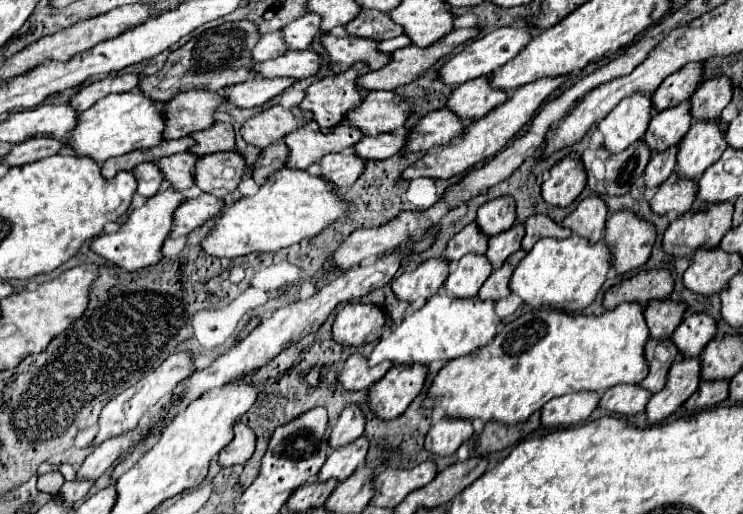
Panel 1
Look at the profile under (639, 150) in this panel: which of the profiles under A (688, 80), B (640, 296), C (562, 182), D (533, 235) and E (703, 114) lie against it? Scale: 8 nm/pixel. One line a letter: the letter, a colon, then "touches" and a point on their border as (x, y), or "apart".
A: apart
B: apart
C: touches (584, 169)
D: apart
E: apart

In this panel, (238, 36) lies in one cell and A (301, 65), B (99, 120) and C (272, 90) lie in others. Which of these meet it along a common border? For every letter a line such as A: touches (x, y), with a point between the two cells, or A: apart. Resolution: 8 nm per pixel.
A: touches (255, 68)
B: touches (150, 97)
C: touches (239, 83)

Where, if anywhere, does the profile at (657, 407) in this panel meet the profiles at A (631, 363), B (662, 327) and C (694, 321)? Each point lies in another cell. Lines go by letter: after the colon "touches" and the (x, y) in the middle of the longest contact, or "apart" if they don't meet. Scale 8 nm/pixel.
A: apart
B: apart
C: touches (688, 357)

